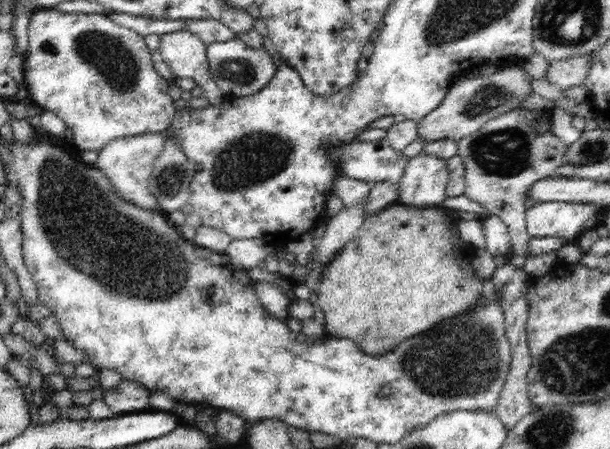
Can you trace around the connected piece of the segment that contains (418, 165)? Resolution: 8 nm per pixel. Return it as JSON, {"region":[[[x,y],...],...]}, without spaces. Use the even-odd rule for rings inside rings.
{"region":[[[421,152],[409,159],[397,186],[395,203],[409,207],[436,207],[447,199],[447,160]]]}

